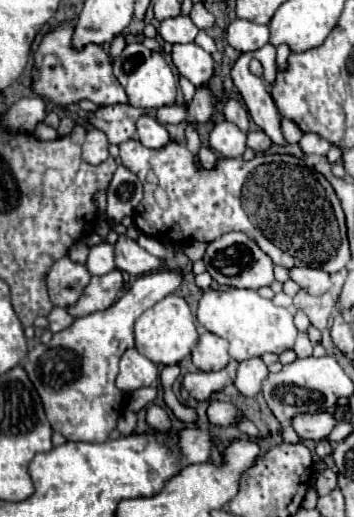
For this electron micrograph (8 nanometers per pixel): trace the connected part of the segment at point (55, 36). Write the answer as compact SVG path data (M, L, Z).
M63 21L53 31L43 35L37 51L35 51L35 69L37 75L33 77L31 89L45 101L53 101L59 107L79 103L81 99L89 99L97 105L117 105L127 103L127 95L121 89L121 83L113 75L111 57L103 49L103 45L89 43L81 51L71 45L73 39L73 25L71 21Z

